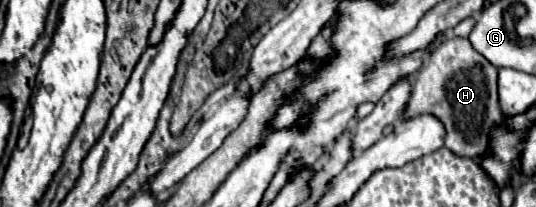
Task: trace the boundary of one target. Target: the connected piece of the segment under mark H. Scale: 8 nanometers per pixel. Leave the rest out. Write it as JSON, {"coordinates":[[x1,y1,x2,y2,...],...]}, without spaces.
{"coordinates":[[448,32,448,40,432,52,428,64,424,64,416,74,402,118,408,120,422,114,436,116,444,124,444,146,450,152,462,158,482,160,490,146,492,128,502,124,496,82,498,68,488,64,488,60,484,60,466,38,456,38]]}

